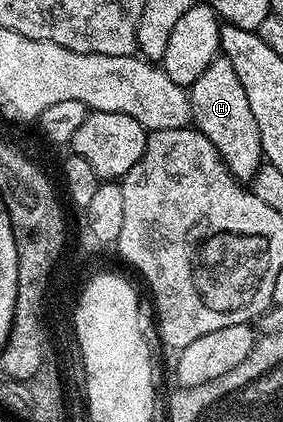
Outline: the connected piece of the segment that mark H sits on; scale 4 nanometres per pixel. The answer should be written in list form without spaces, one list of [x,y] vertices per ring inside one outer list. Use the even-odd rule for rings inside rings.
[[[222,54],[216,56],[205,74],[201,74],[201,78],[191,84],[189,95],[194,127],[205,134],[209,142],[213,142],[236,180],[249,182],[257,174],[260,164],[264,163],[263,147],[253,109],[249,107],[249,94],[245,94],[245,86],[241,86],[233,70],[233,62],[229,62]]]

